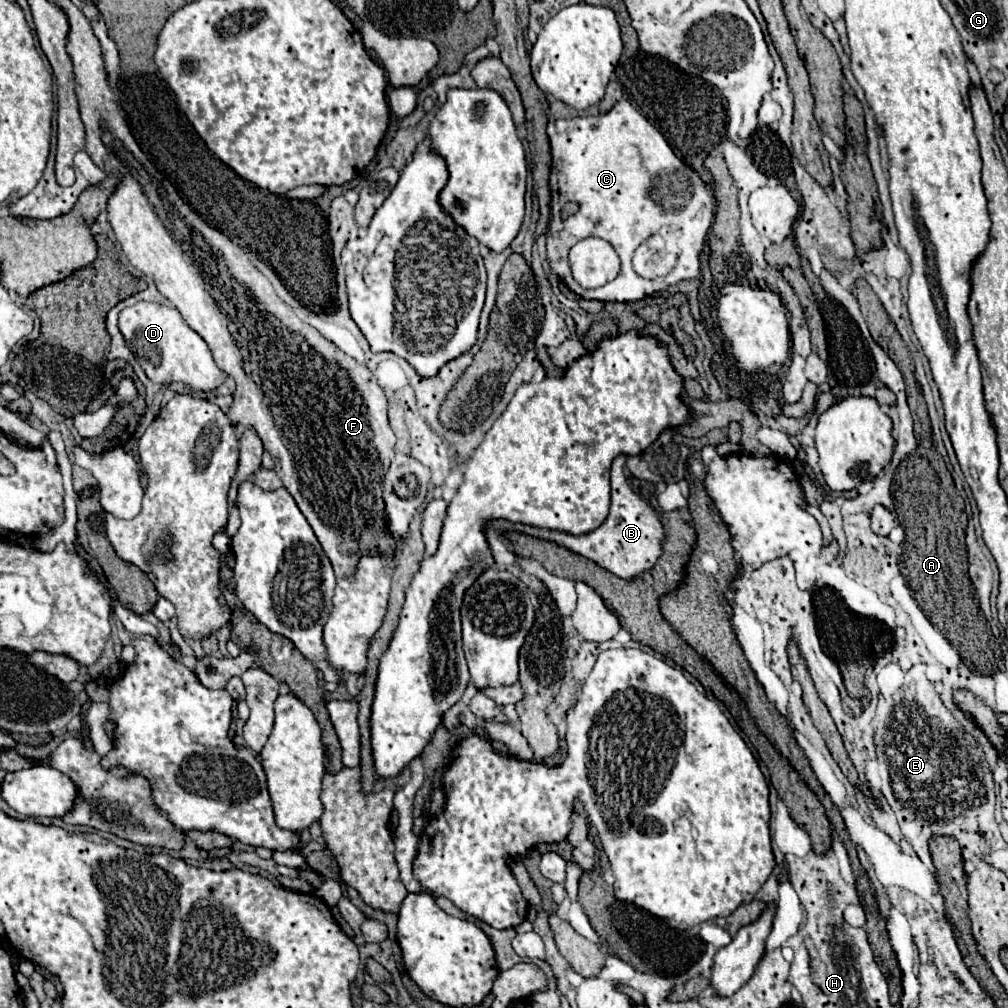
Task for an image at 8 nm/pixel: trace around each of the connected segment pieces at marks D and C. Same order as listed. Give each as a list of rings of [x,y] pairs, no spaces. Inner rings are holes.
[[[137,302],[135,306],[129,306],[119,314],[119,328],[127,340],[127,346],[131,348],[139,366],[145,370],[151,382],[163,386],[183,382],[191,390],[199,392],[211,392],[225,382],[225,372],[217,368],[205,340],[185,324],[175,308]]]
[[[619,100],[613,110],[609,110],[607,114],[599,114],[599,116],[587,116],[587,118],[569,118],[569,120],[551,120],[547,126],[547,136],[551,142],[551,152],[553,152],[553,164],[551,164],[551,222],[549,222],[549,230],[545,234],[547,238],[547,260],[551,266],[551,272],[561,278],[567,288],[571,292],[575,292],[581,298],[587,300],[601,300],[601,302],[633,302],[633,300],[643,300],[645,296],[653,296],[657,292],[667,290],[673,284],[679,284],[681,280],[691,280],[695,274],[699,274],[699,254],[703,250],[705,238],[709,234],[709,228],[713,224],[713,194],[709,192],[707,184],[703,182],[703,178],[689,168],[683,160],[679,160],[671,146],[667,144],[667,140],[661,136],[661,132],[649,124],[649,120],[631,106],[631,102],[627,100]],[[661,174],[669,174],[671,180],[667,180],[667,212],[663,210],[663,206],[659,202],[655,202],[649,192],[657,180],[657,176]],[[681,178],[689,178],[691,186],[689,186],[689,194],[685,196],[685,192],[681,192],[681,188],[677,184],[681,184]],[[567,202],[577,202],[579,210],[569,216],[567,220],[559,218],[561,212],[561,204]],[[707,208],[707,218],[701,218],[699,214],[705,212]],[[663,226],[671,226],[671,228],[679,228],[683,232],[683,244],[681,244],[681,252],[679,252],[679,260],[675,264],[675,268],[657,280],[645,280],[639,274],[635,274],[633,266],[631,266],[631,256],[635,252],[635,248],[639,244],[643,244],[649,236],[657,234]],[[589,236],[599,236],[603,240],[607,240],[609,244],[613,244],[613,248],[617,250],[619,258],[621,258],[621,274],[601,286],[601,288],[593,288],[593,290],[583,290],[569,272],[569,264],[567,264],[567,252],[569,248]]]

